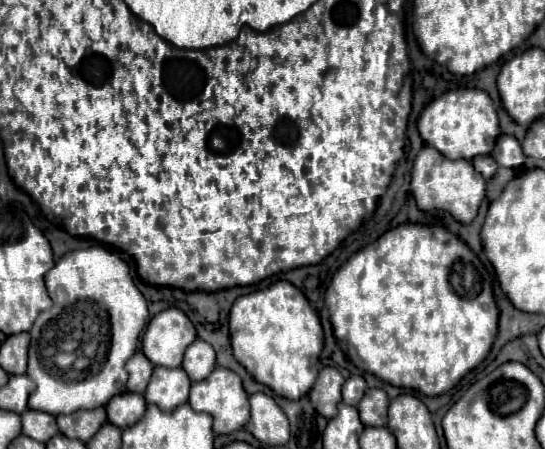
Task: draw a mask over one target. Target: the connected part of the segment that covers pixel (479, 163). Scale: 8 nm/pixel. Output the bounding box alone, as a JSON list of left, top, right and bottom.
[471,156,497,180]

